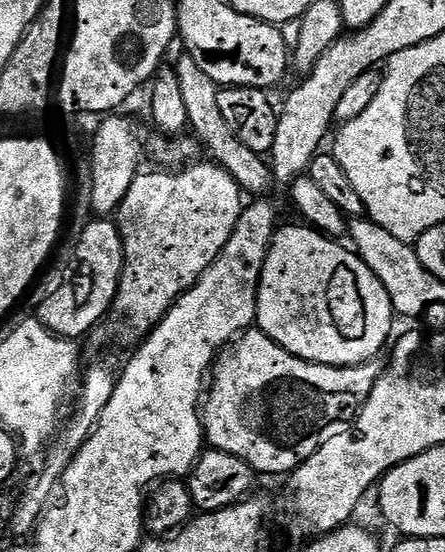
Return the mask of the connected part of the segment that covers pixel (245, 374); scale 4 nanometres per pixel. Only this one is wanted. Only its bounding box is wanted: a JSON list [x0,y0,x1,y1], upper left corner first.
[201,330,381,476]

